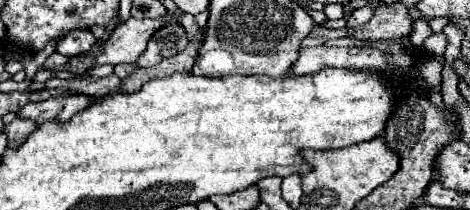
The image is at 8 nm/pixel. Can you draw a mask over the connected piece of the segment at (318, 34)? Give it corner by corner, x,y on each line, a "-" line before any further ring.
314,25
314,27
312,27
312,31
308,33
308,37
304,39
304,47
314,47
314,45
322,45
322,43
326,43
326,41
328,41
328,37
330,37
330,29

